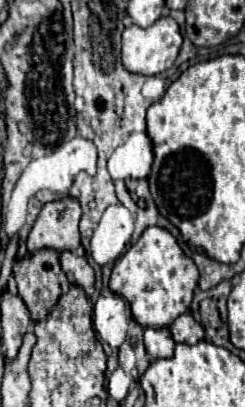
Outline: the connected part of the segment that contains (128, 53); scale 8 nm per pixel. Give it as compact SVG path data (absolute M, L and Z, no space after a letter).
M160 17L154 25L142 29L138 25L130 25L122 33L122 65L130 73L138 75L158 75L170 69L178 57L182 45L182 35L178 23L172 17Z

